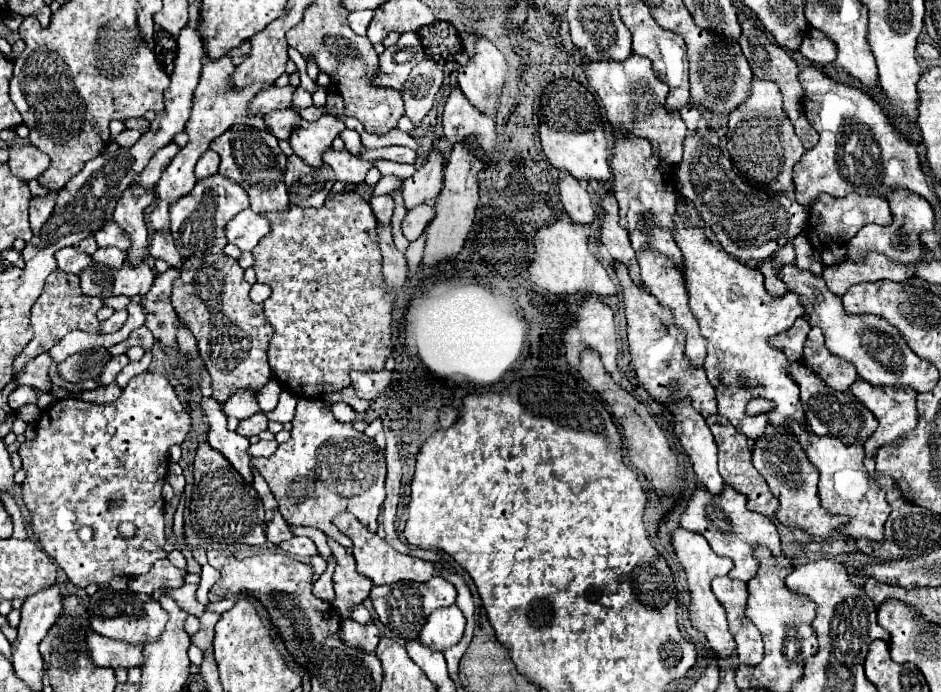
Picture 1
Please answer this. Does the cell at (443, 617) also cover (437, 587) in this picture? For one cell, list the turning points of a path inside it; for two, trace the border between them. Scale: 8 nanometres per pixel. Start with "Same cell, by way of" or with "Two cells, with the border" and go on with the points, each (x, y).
Two cells, with the border (419, 639), (420, 632), (426, 625), (426, 620), (432, 612), (435, 612), (438, 608), (455, 605)

